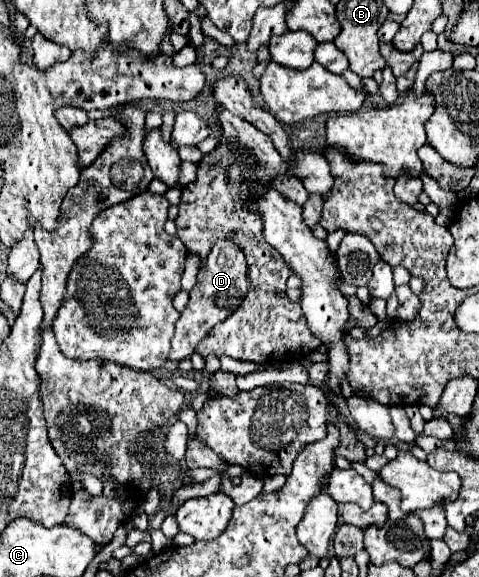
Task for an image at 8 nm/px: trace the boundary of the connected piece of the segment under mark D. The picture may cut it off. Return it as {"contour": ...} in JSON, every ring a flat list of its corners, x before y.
{"contour":[[217,241,203,265,203,269,197,275,197,283,189,293,189,303,185,311,181,313,179,321,175,323,175,335,171,339,171,353,169,359,179,363,195,351,201,339,209,335,209,331,223,319,227,319,243,301,249,283,247,283,247,263,243,251,233,241]]}

